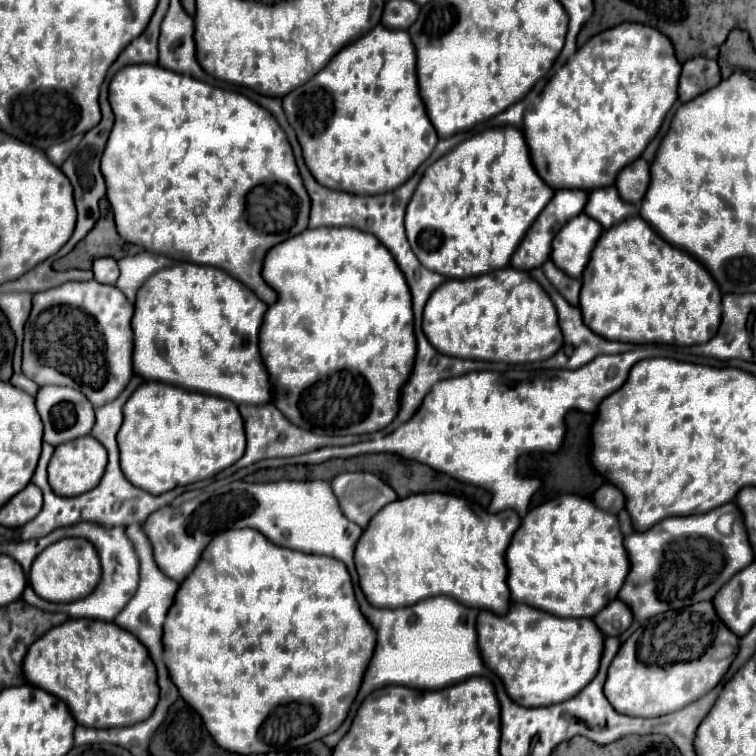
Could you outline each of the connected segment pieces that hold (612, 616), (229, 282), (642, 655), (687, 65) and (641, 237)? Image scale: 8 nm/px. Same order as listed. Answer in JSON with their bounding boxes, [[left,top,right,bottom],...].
[[592,600,632,636],[132,262,272,404],[604,602,738,718],[678,56,720,102],[580,216,722,346]]

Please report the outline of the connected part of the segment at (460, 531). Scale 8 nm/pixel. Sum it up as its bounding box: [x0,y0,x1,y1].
[354,492,520,614]

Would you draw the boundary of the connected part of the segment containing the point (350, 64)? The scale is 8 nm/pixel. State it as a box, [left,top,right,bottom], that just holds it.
[282,24,438,194]

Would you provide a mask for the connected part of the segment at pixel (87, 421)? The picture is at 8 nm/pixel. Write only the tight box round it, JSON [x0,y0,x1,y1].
[36,386,94,446]

